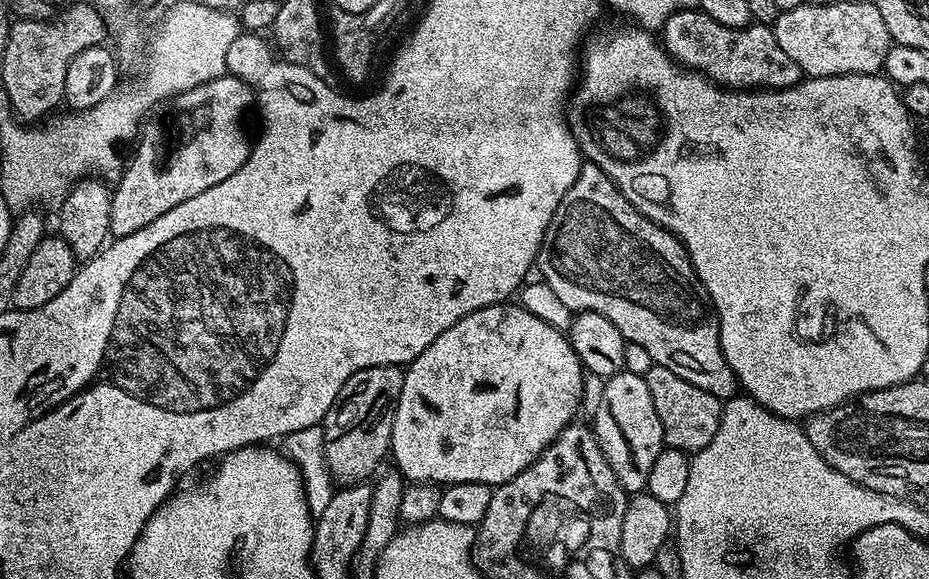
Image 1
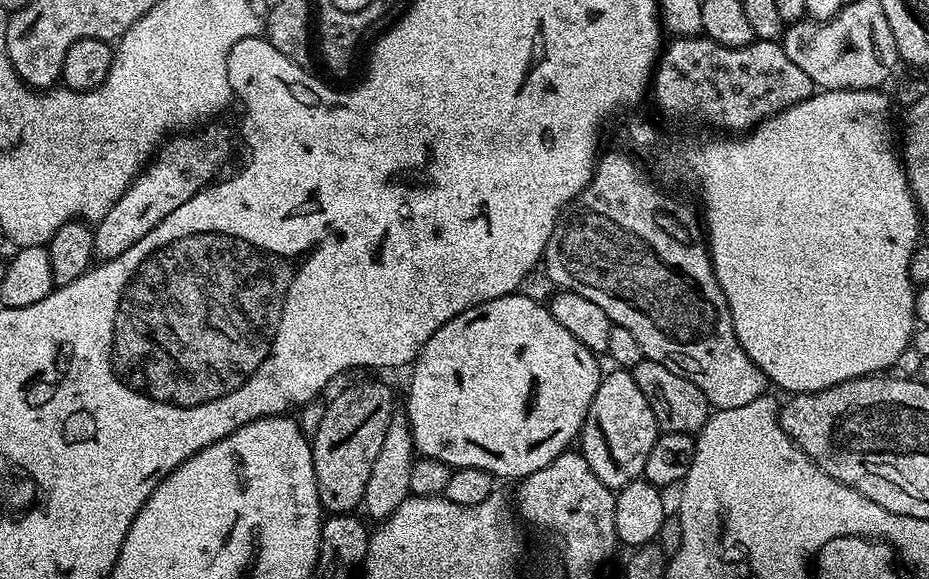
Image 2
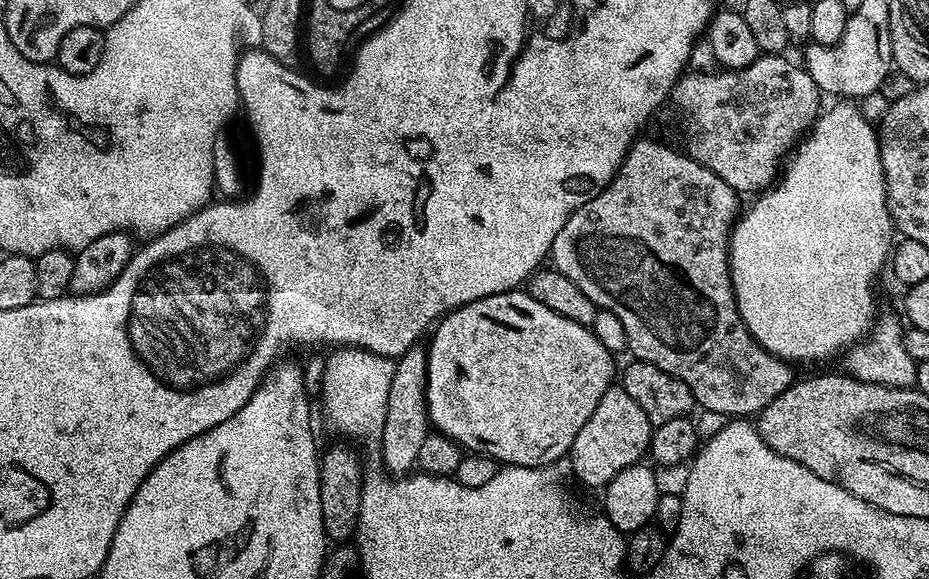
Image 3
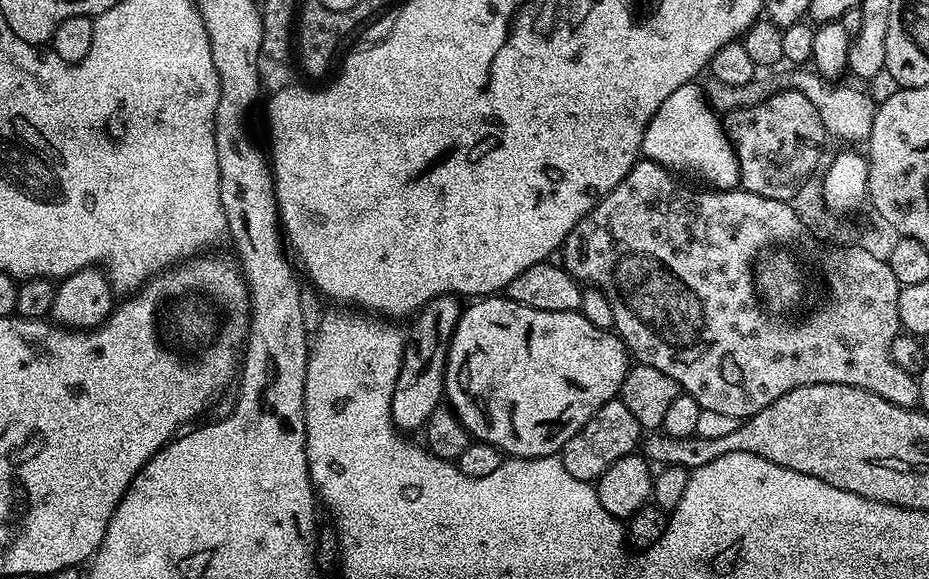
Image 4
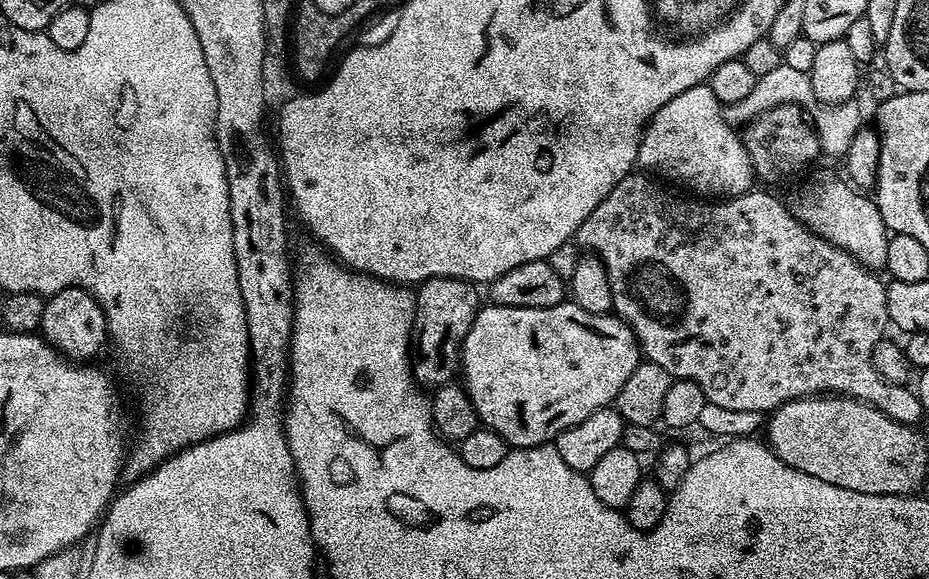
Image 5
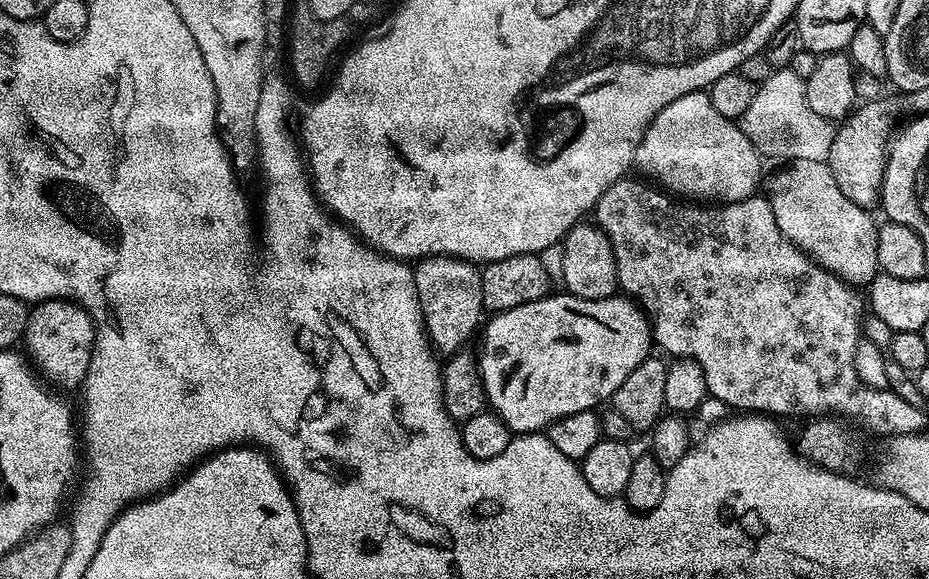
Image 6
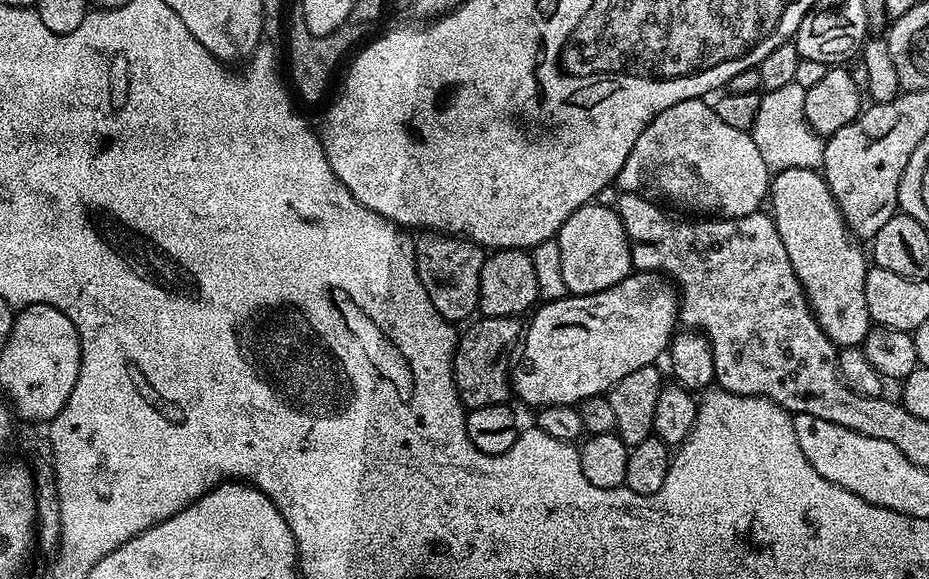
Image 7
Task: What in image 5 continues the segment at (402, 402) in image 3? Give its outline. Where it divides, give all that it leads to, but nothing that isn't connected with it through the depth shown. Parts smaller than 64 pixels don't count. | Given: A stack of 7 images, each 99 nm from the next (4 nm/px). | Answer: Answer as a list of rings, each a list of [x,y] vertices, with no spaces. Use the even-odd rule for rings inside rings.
[[[439,276],[438,278],[430,278],[424,281],[415,289],[416,298],[416,322],[414,325],[414,348],[420,351],[420,357],[415,357],[412,364],[412,375],[423,387],[428,390],[435,390],[441,384],[449,383],[453,379],[452,376],[457,375],[460,368],[460,348],[464,344],[466,334],[470,330],[470,326],[474,322],[476,313],[481,307],[482,301],[475,287],[466,280],[455,280],[449,276]]]

